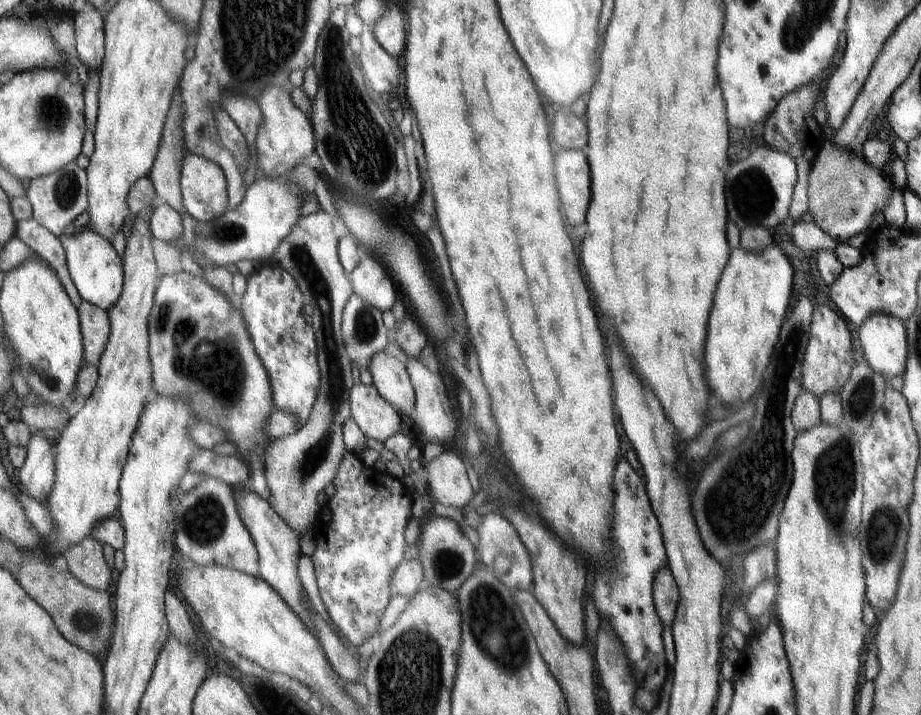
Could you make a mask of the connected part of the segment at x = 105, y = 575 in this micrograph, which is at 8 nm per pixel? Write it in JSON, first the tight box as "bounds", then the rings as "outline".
{"bounds":[61,537,112,591],"outline":[[[92,537],[82,539],[61,554],[66,558],[70,573],[90,588],[106,591],[112,578],[111,568],[106,564],[102,545]]]}

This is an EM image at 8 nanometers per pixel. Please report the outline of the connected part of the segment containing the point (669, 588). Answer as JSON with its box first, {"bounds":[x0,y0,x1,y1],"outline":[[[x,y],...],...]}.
{"bounds":[653,568,680,626],"outline":[[[660,568],[654,578],[653,602],[656,614],[663,626],[672,626],[680,601],[679,591],[673,575],[667,568]]]}

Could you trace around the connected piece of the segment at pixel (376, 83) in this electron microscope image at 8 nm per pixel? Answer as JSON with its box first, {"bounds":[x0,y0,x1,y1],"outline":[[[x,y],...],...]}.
{"bounds":[359,28,400,93],"outline":[[[370,28],[365,29],[359,38],[362,43],[359,68],[366,82],[378,93],[392,93],[400,84],[397,60],[382,49]]]}

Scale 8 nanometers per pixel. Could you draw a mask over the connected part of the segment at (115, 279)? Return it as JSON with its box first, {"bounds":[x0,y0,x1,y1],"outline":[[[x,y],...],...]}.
{"bounds":[58,228,123,312],"outline":[[[89,228],[78,230],[74,236],[64,233],[58,237],[66,252],[67,270],[82,301],[110,312],[123,292],[123,263],[113,246]]]}

